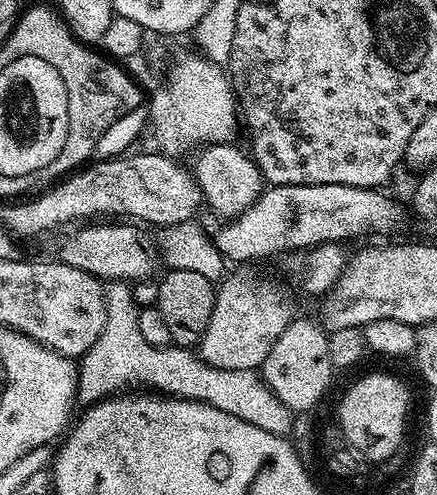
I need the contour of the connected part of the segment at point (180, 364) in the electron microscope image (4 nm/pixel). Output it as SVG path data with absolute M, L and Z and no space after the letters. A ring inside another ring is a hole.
M113 281L105 287L105 320L103 333L99 333L95 345L87 349L87 353L80 356L77 363L77 398L81 405L97 403L101 399L112 399L118 393L128 392L130 389L152 389L165 397L178 399L194 399L200 403L211 405L215 409L223 409L223 413L231 413L231 417L239 417L251 425L259 425L259 429L267 429L267 433L288 436L292 429L294 412L290 411L279 397L266 383L261 380L257 371L244 371L243 369L215 369L215 365L207 365L200 354L194 353L190 348L170 345L156 347L147 345L143 341L143 333L139 333L137 320L138 305L133 300L133 288L128 282Z

